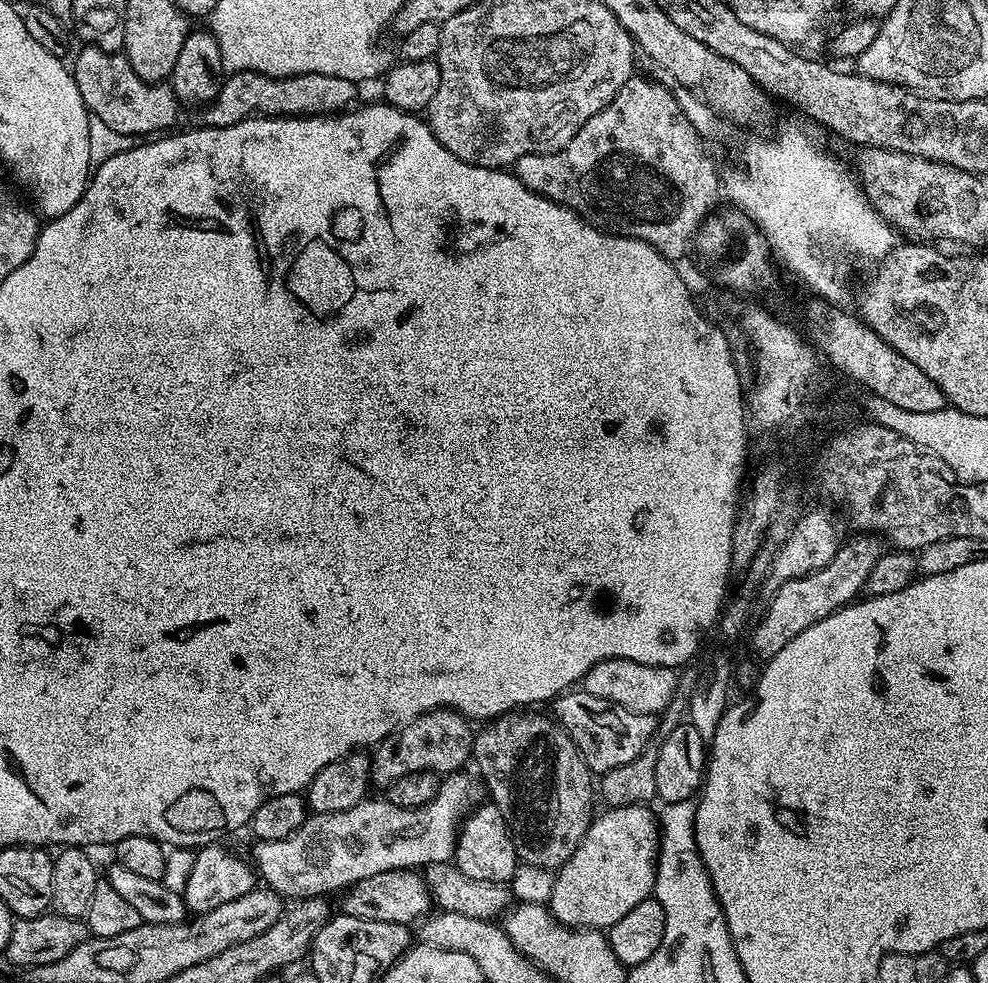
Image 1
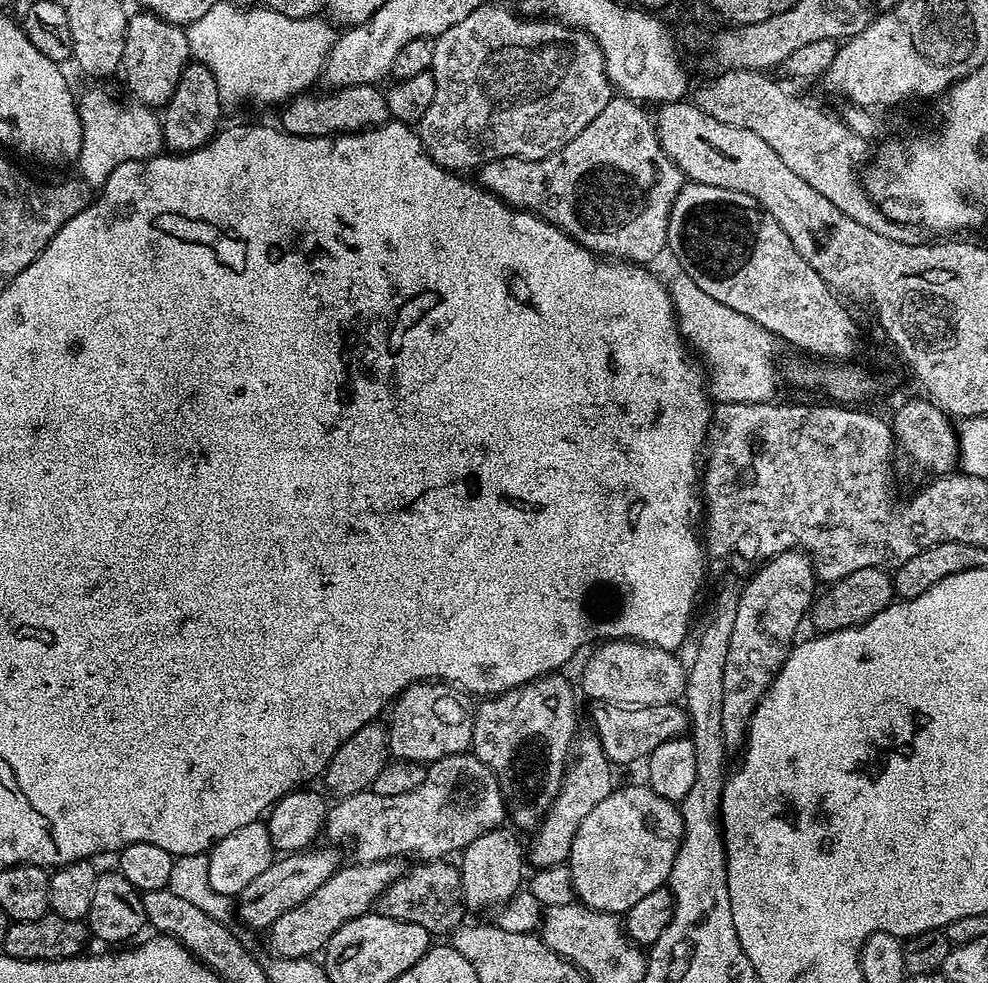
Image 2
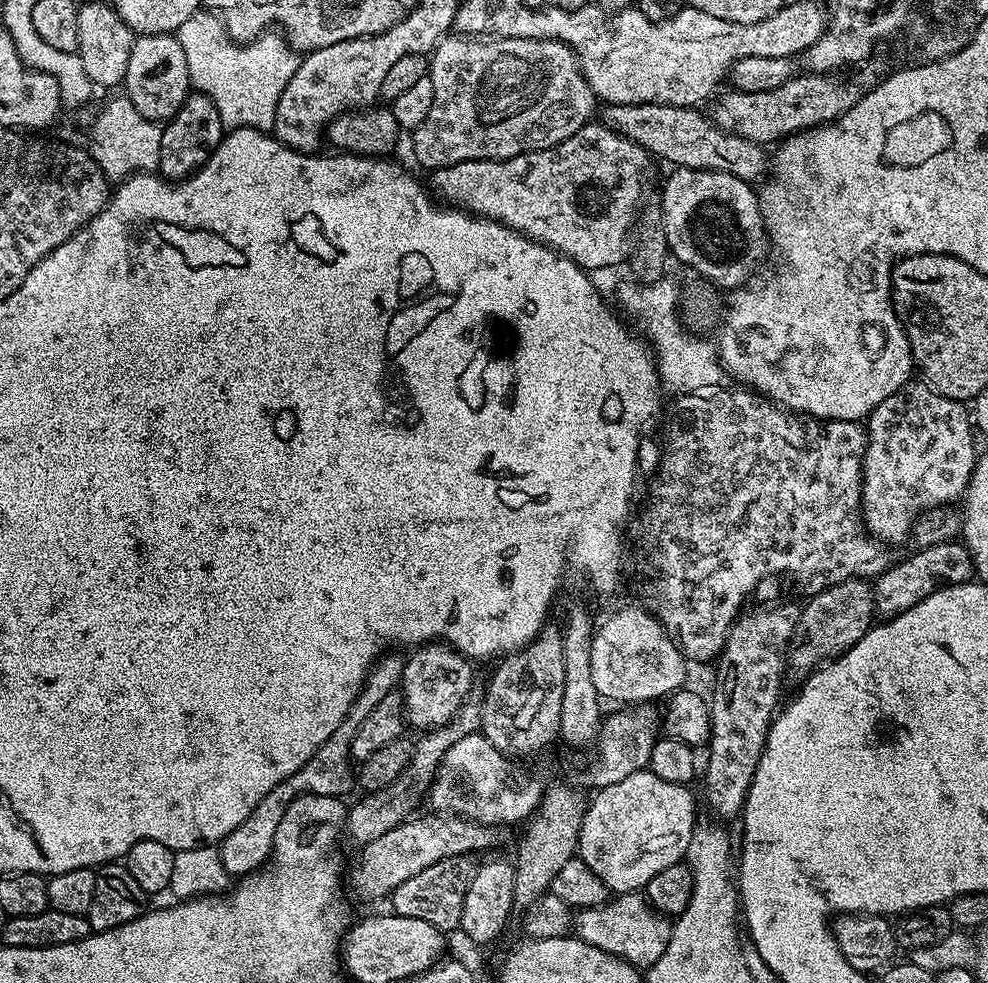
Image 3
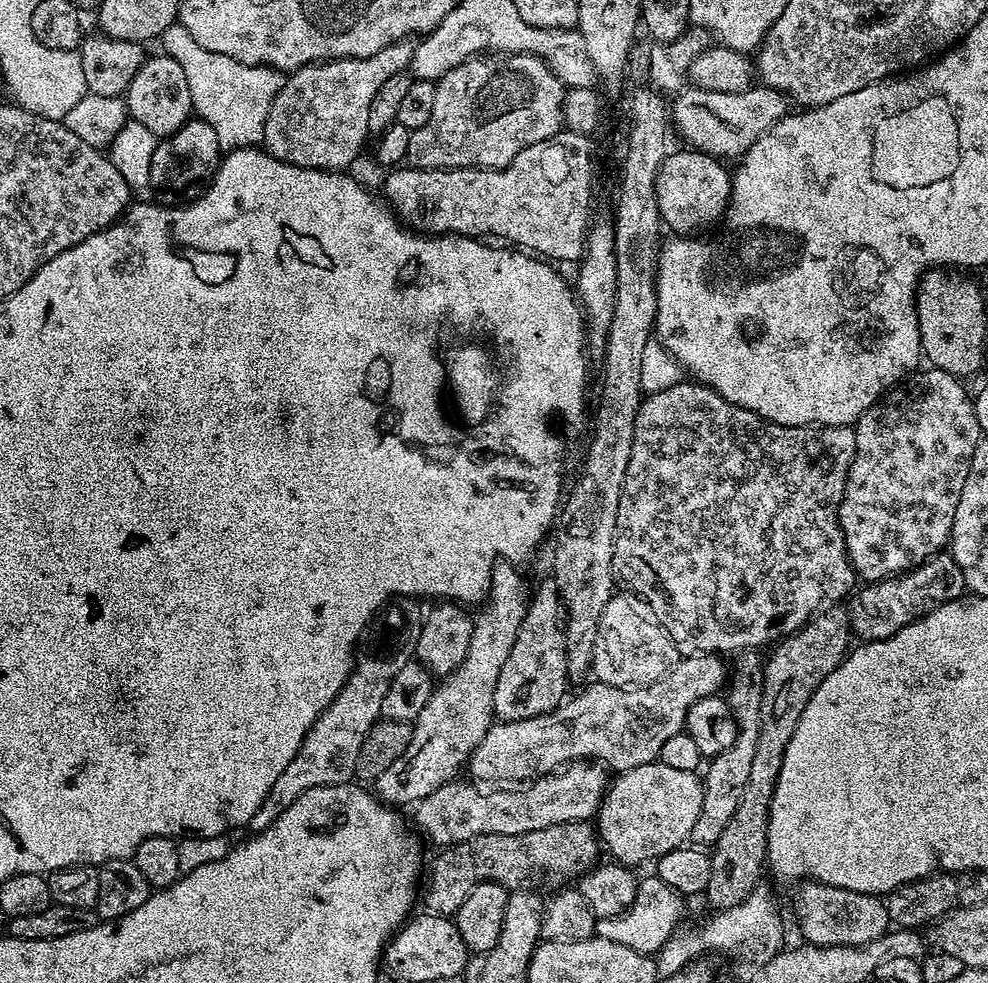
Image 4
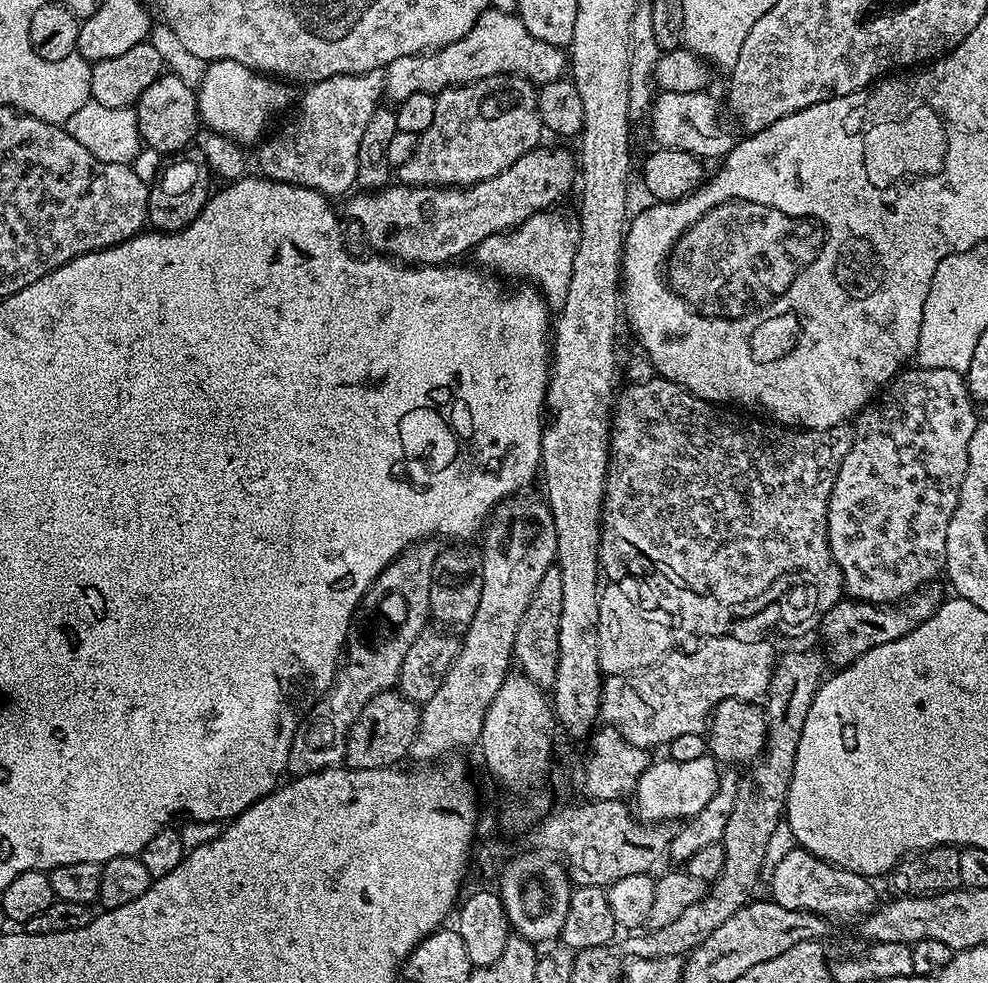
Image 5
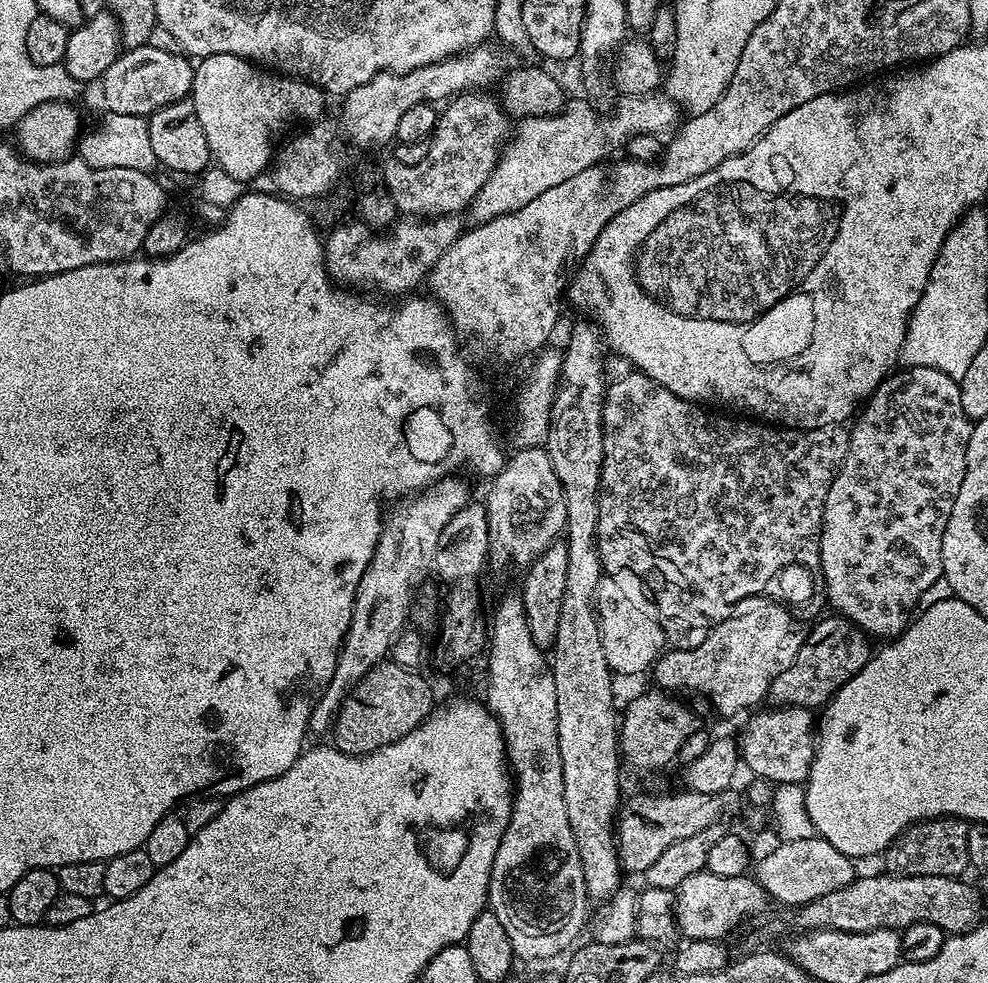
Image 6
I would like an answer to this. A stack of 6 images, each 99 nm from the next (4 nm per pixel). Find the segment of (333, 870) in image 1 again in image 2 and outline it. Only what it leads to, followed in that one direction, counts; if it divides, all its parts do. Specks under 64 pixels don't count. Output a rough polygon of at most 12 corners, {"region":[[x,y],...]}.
{"region":[[471,751],[410,794],[339,797],[326,836],[357,861],[439,860],[506,820]]}

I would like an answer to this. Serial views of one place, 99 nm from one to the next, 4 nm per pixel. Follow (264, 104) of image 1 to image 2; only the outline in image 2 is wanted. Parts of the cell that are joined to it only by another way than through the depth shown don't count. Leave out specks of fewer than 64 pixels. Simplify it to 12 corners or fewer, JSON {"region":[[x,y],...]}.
{"region":[[374,84],[301,94],[279,109],[292,136],[335,136],[389,123]]}

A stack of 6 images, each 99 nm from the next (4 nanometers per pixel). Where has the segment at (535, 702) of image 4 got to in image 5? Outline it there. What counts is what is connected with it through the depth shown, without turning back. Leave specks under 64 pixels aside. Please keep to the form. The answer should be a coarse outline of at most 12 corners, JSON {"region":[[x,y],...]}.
{"region":[[542,574],[518,634],[515,667],[551,689],[558,670],[562,574]]}

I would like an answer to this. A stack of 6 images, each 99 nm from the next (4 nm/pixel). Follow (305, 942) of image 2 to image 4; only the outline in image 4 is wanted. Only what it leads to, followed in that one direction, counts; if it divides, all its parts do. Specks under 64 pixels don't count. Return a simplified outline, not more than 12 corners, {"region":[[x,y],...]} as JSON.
{"region":[[567,765],[497,792],[457,778],[415,805],[451,846],[591,821],[609,773]]}

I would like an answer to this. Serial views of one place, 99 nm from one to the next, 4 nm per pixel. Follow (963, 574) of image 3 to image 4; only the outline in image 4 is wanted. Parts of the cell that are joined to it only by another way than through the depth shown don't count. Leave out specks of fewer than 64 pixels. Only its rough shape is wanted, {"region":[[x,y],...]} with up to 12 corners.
{"region":[[951,551],[857,587],[846,604],[861,641],[885,640],[960,600]]}

